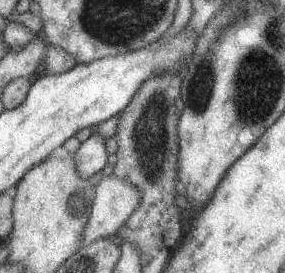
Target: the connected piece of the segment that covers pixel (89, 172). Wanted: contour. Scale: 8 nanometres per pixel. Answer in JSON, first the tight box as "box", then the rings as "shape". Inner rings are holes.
{"box":[73,134,109,178],"shape":[[[99,134],[91,135],[73,154],[77,160],[77,170],[81,178],[91,178],[107,166],[109,152],[105,148],[105,138]]]}

